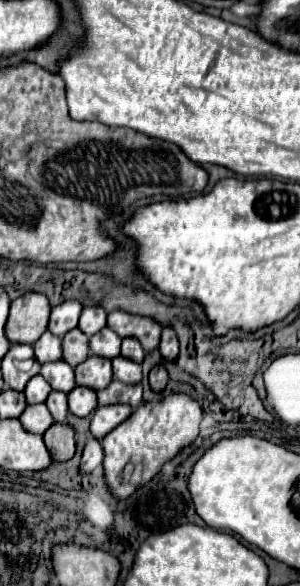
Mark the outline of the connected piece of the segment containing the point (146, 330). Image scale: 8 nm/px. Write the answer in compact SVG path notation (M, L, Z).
M112 310L108 314L108 328L112 328L120 338L134 336L142 342L144 352L152 352L160 342L162 326L148 316L136 316L122 310Z

